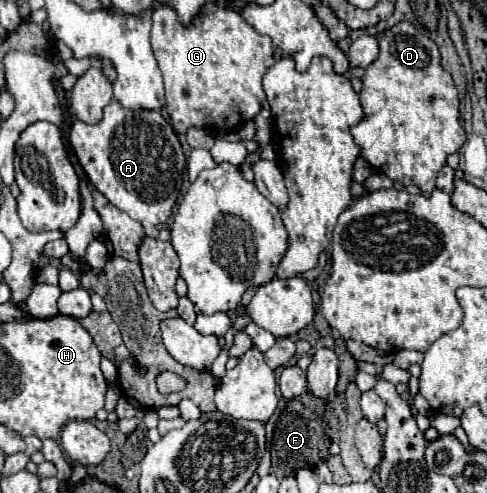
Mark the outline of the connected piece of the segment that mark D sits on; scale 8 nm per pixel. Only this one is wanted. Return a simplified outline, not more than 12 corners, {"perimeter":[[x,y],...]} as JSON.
{"perimeter":[[401,21],[365,69],[361,157],[427,197],[465,143],[437,45]]}

